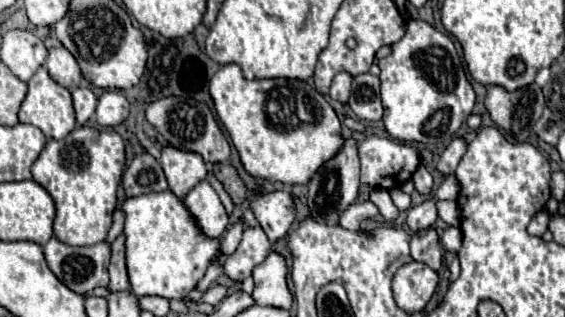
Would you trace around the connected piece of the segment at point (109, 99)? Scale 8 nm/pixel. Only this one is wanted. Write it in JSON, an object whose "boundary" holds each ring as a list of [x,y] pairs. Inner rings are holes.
{"boundary":[[[106,91],[98,99],[96,117],[102,127],[116,127],[128,117],[128,111],[130,111],[130,105],[120,91]]]}

